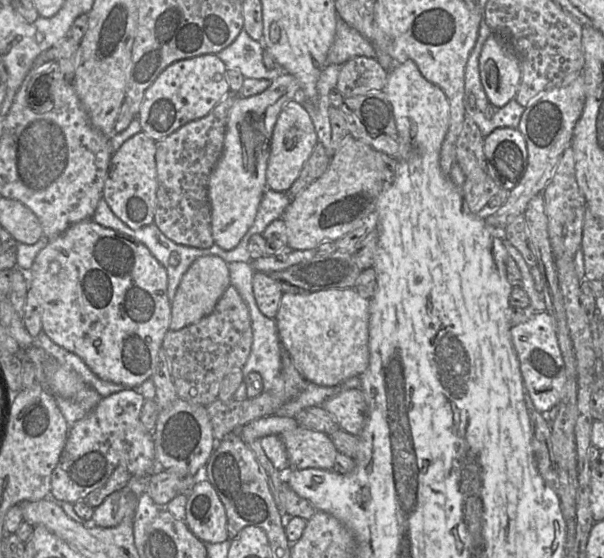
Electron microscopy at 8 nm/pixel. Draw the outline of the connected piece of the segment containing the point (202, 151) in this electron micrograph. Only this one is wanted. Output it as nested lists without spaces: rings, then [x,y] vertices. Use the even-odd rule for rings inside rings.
[[[229,93],[205,117],[156,141],[158,189],[153,223],[176,244],[204,249],[214,244],[208,180],[222,154],[229,111],[237,97],[238,94]]]

